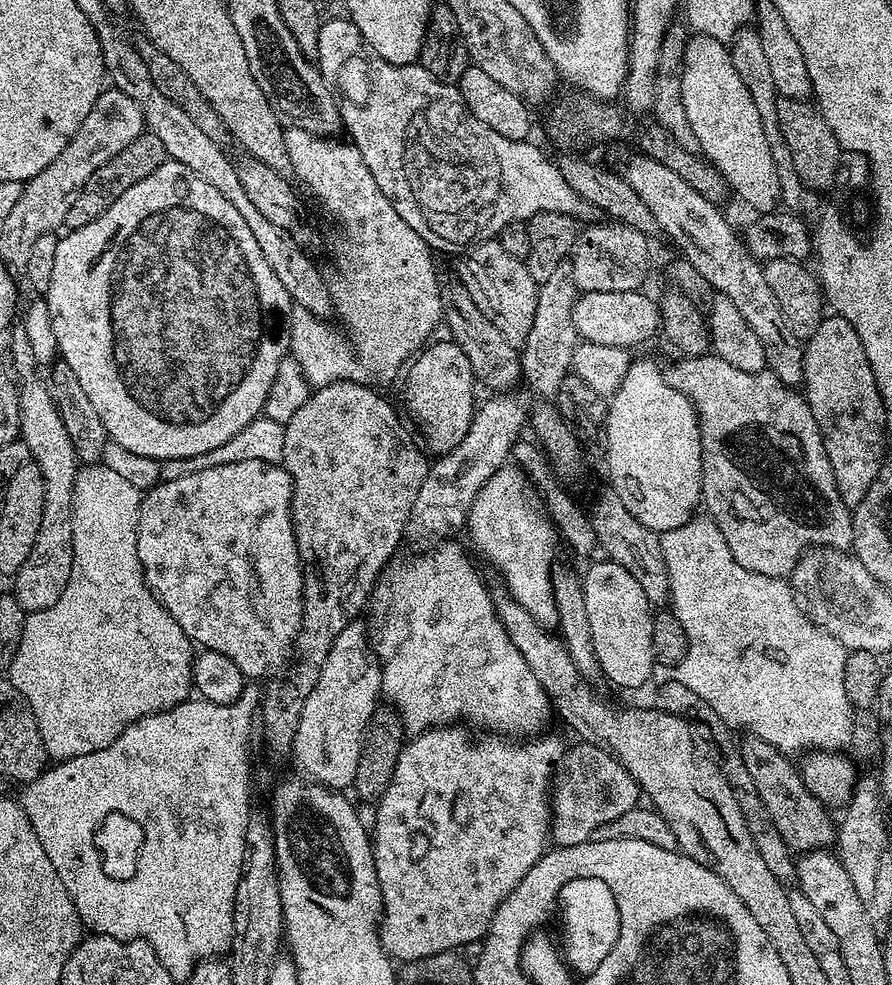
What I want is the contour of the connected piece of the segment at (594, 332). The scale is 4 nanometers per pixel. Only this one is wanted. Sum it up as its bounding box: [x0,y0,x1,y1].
[572,290,660,350]

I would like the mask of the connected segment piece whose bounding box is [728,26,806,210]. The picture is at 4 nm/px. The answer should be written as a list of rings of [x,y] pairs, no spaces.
[[[741,27],[731,37],[728,53],[734,62],[734,70],[738,70],[738,78],[742,78],[746,90],[750,90],[750,99],[753,100],[754,107],[758,109],[758,118],[762,118],[762,130],[766,130],[770,158],[774,158],[774,170],[778,174],[778,186],[783,207],[788,210],[796,210],[804,200],[806,189],[804,183],[798,178],[798,170],[794,170],[794,154],[790,154],[790,150],[782,138],[782,130],[778,126],[778,112],[776,110],[778,97],[773,78],[770,75],[768,60],[762,50],[762,38],[755,27],[743,28]]]

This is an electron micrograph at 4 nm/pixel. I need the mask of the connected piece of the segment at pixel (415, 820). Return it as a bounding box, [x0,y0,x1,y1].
[370,726,566,962]

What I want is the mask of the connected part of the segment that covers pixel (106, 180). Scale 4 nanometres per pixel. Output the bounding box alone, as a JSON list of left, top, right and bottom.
[63,130,167,230]

